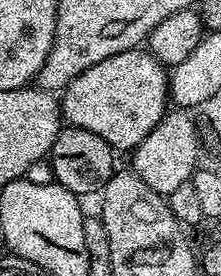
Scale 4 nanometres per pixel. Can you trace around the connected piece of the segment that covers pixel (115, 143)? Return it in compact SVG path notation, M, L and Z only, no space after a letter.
M142 47L112 55L76 75L61 90L60 104L70 125L100 135L116 151L133 151L168 112L167 66Z

